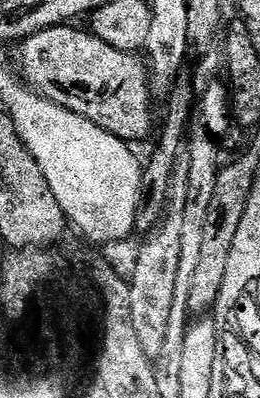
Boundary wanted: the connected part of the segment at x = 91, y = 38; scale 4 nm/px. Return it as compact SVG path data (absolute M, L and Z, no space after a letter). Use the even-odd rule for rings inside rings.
M56 24L53 28L45 28L27 37L26 40L22 41L18 45L19 48L19 64L18 67L21 69L21 76L28 85L34 86L39 95L43 96L47 100L52 100L54 104L59 104L63 108L67 108L70 112L76 112L81 114L85 118L89 118L89 122L93 122L97 126L101 126L107 132L113 133L113 135L119 137L121 140L128 142L136 142L147 131L151 128L151 98L153 98L153 91L151 87L151 81L149 79L149 68L142 59L138 60L139 56L134 52L126 52L125 50L115 49L113 46L109 45L107 42L102 41L101 38L94 35L90 30L84 30L75 28L79 26L68 26L67 24Z

